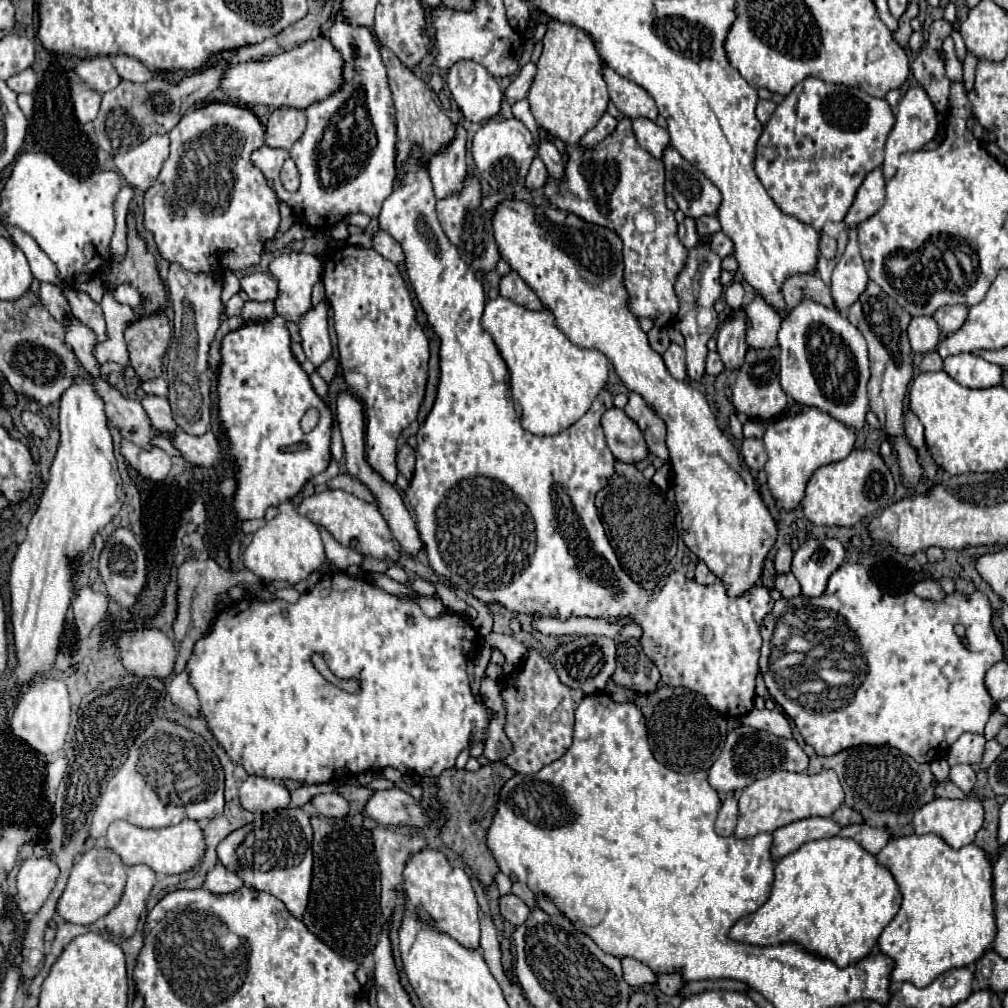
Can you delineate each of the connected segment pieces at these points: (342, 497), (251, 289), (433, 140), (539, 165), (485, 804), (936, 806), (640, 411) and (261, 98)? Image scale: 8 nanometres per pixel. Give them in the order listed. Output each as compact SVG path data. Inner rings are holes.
M323 490L323 492L317 492L317 494L309 496L309 498L305 498L299 504L297 512L301 516L309 518L313 524L325 528L343 546L355 548L355 550L359 550L365 556L373 556L373 558L381 558L381 560L393 558L395 562L399 562L407 570L413 570L419 576L423 576L425 580L431 580L431 582L437 580L435 574L433 574L433 570L427 564L415 564L407 556L403 556L399 552L399 548L395 548L391 530L389 530L387 522L383 520L383 516L381 516L381 512L379 512L379 508L375 504L367 504L367 502L363 502L363 500L347 494L345 490Z
M245 274L241 278L241 290L255 302L275 302L279 298L279 286L271 274Z
M379 46L379 52L383 56L383 64L389 74L389 84L393 90L393 102L397 110L397 172L401 176L403 162L407 160L407 154L413 144L421 144L425 156L431 158L435 152L439 152L439 148L451 142L455 134L455 126L445 116L445 112L437 106L437 102L433 100L433 92L427 88L427 84L419 76L415 76L409 68L405 68L397 60L397 56L385 46Z
M535 158L531 164L531 170L527 174L527 180L525 180L527 190L539 190L543 186L545 178L547 178L547 168L543 166L543 162L539 158Z
M493 762L493 764L481 766L479 772L449 768L439 776L437 800L443 802L443 806L445 806L443 814L447 816L447 824L445 824L445 828L441 828L441 838L451 850L455 850L473 868L473 872L477 874L477 878L481 880L483 886L491 884L495 872L499 870L497 862L487 846L487 830L489 830L495 810L497 810L499 790L513 776L515 776L515 772L503 762ZM461 788L463 788L463 796L461 796Z
M971 790L965 798L961 800L951 800L951 798L933 798L931 802L927 802L925 806L921 806L915 814L913 814L913 826L915 826L915 834L939 834L951 848L959 850L965 844L971 844L975 840L977 830L983 826L983 800L981 796Z
M631 392L629 402L625 406L625 414L639 424L645 432L647 448L651 454L661 458L661 462L669 460L669 452L665 448L665 422L657 416L657 412L643 400L641 394Z
M315 38L311 42L305 42L303 46L295 46L295 50L273 54L267 60L251 60L227 66L221 74L219 90L225 92L229 98L249 106L267 104L275 108L305 108L317 100L327 98L341 86L341 68L341 56L333 48L329 38Z

